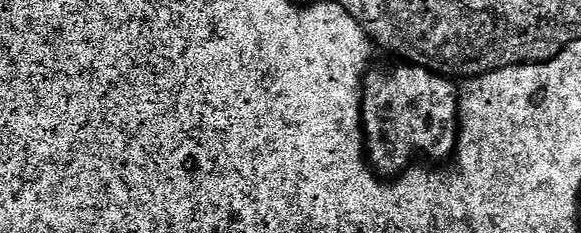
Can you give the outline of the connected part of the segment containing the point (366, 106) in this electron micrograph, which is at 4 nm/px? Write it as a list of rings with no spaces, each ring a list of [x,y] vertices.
[[[397,64],[401,66],[393,66],[390,70],[370,69],[365,75],[363,83],[363,93],[361,95],[361,129],[365,132],[365,153],[370,166],[380,168],[386,172],[388,176],[401,174],[403,168],[407,168],[411,164],[411,160],[416,158],[431,158],[433,160],[441,160],[447,157],[448,153],[457,148],[457,100],[459,97],[458,89],[450,79],[444,74],[434,74],[432,70],[428,70],[426,66],[415,66],[412,64]]]

